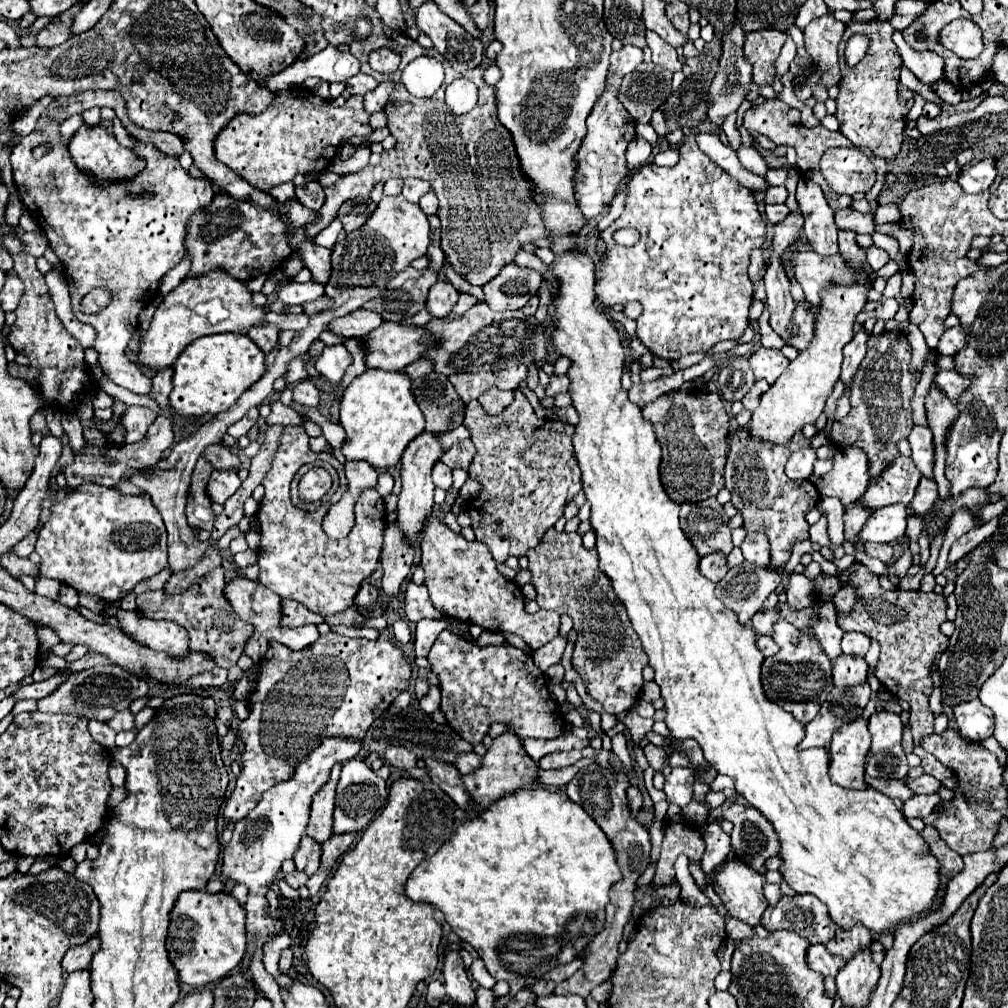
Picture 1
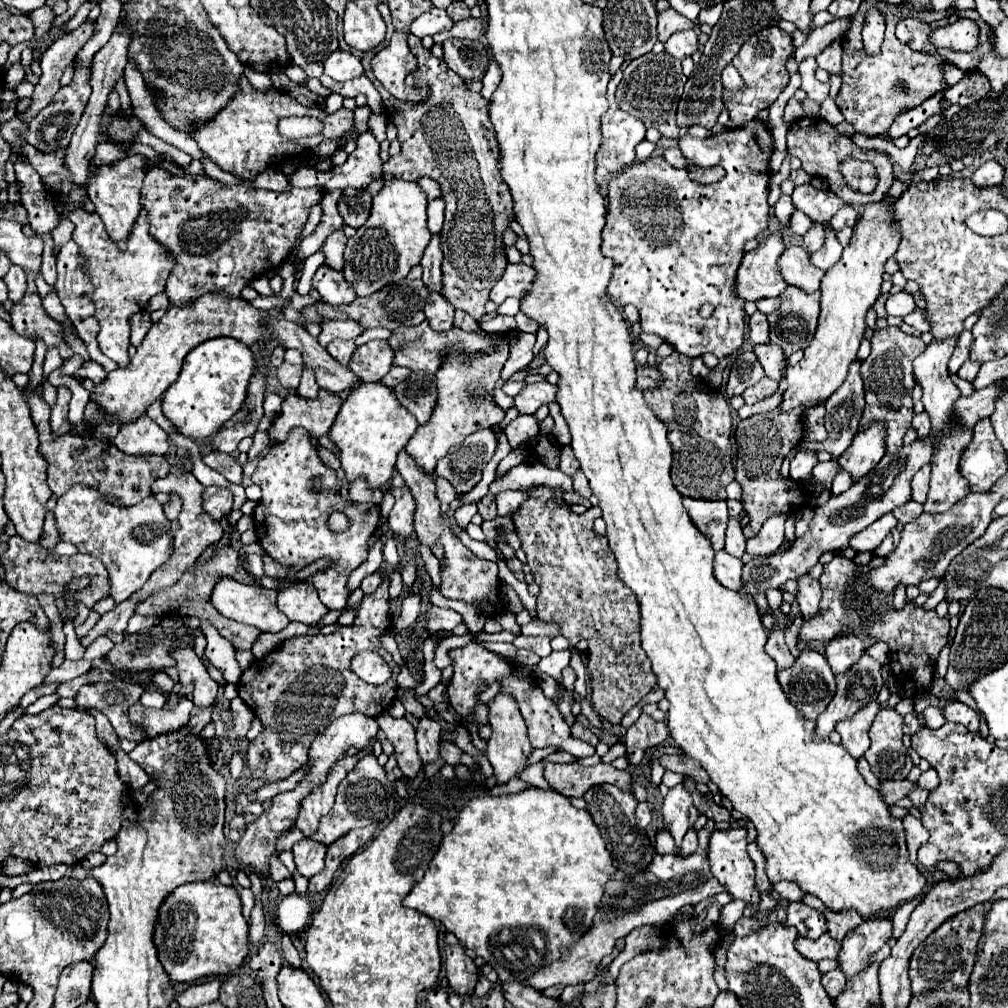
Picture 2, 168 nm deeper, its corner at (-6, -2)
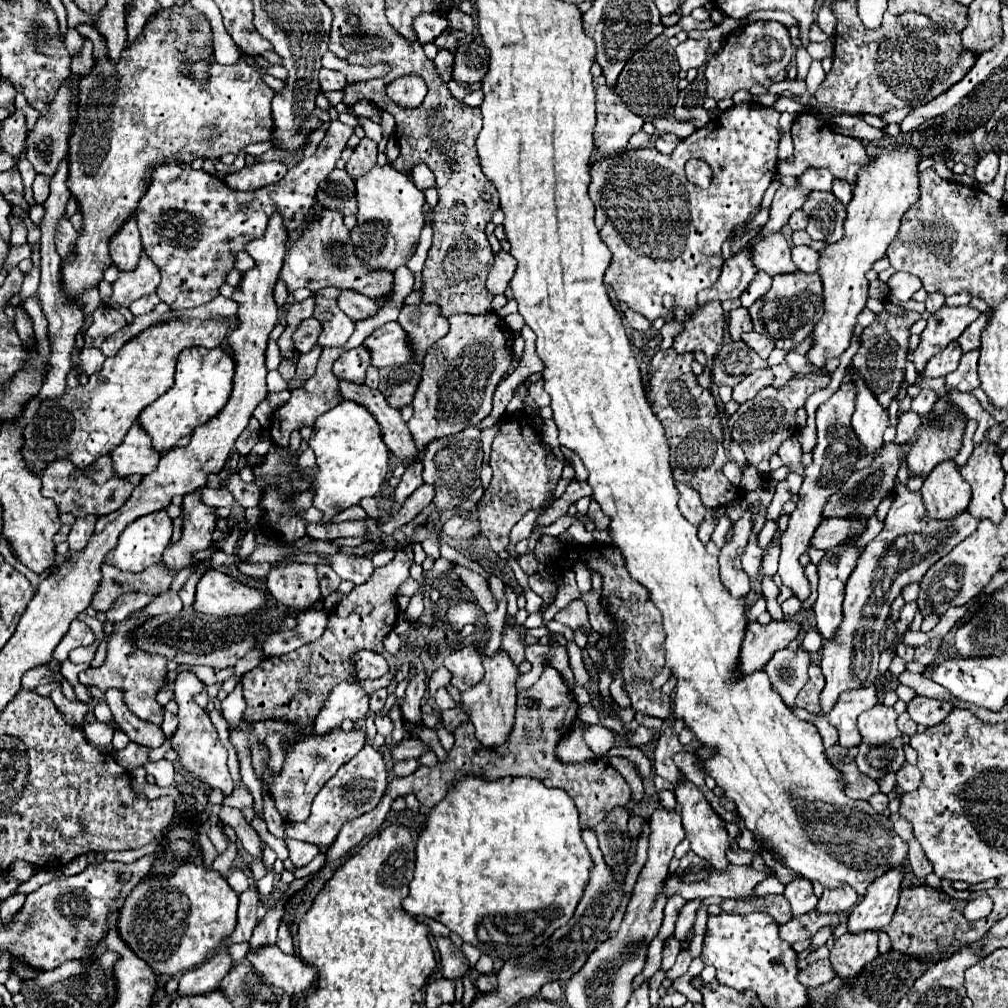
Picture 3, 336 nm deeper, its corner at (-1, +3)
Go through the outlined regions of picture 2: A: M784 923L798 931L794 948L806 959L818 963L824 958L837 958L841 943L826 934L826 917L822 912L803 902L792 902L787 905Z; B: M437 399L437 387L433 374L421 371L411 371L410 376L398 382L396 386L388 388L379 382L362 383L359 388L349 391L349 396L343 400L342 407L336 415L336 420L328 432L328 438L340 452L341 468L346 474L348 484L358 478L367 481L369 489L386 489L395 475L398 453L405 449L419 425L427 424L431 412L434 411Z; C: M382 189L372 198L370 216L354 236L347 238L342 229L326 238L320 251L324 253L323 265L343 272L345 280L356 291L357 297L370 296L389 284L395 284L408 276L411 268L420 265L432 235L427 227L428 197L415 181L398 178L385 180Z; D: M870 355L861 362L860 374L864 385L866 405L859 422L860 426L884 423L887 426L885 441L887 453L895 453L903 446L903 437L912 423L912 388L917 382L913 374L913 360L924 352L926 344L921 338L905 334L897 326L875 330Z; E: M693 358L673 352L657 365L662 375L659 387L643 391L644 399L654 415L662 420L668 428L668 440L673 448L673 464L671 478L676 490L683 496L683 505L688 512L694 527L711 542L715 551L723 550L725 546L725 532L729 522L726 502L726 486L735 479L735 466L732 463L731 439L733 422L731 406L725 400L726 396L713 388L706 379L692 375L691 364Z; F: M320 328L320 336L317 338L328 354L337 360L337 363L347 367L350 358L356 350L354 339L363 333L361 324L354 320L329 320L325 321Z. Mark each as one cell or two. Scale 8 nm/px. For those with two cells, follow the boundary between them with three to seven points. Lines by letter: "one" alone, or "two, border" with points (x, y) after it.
A: two, border (825, 934), (814, 939), (798, 935)
B: two, border (391, 388), (390, 390), (397, 400), (419, 424)
C: two, border (347, 238), (342, 256), (343, 271)
D: one
E: two, border (683, 497), (721, 499), (725, 501)
F: two, border (353, 340), (334, 338), (325, 347)

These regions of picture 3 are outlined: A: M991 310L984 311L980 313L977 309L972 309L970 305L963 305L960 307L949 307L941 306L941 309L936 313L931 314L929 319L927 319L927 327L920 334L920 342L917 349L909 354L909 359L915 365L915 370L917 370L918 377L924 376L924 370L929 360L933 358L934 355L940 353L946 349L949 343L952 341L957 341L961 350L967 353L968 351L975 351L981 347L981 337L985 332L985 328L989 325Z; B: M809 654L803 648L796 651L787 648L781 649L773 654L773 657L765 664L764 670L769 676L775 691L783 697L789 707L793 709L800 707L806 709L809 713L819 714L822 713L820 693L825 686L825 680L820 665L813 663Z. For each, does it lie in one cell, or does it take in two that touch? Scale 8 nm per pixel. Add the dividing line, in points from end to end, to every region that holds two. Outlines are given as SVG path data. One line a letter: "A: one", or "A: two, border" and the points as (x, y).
A: two, border (980, 313), (968, 327), (955, 340)
B: two, border (812, 662), (807, 669), (807, 677), (804, 684), (794, 699), (796, 706)

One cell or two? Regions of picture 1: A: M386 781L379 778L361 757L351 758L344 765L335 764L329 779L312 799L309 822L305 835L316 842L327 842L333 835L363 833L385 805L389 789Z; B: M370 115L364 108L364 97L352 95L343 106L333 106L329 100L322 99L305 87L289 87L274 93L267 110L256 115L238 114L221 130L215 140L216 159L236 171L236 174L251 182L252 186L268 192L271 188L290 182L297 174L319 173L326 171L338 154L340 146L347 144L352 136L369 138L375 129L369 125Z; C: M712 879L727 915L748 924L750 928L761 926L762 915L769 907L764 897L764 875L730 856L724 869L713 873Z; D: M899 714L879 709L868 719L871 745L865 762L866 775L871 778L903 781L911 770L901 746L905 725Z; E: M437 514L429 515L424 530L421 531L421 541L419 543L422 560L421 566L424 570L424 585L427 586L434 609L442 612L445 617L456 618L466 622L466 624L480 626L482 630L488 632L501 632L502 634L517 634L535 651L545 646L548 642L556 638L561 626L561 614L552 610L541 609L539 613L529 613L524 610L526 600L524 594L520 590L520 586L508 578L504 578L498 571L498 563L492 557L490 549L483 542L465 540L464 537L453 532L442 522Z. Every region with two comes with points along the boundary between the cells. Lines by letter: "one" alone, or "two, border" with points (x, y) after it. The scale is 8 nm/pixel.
A: two, border (342, 765), (334, 795), (331, 826), (333, 834)
B: one
C: one
D: one
E: one

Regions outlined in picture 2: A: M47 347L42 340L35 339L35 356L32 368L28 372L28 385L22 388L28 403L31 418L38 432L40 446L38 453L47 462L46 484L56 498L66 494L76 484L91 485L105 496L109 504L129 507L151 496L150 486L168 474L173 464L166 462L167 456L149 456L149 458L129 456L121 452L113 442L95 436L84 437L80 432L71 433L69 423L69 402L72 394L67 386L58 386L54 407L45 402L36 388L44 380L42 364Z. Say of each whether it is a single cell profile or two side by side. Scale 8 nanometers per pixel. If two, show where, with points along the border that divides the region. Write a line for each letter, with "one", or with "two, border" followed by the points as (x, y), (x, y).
A: two, border (51, 407), (48, 423), (52, 433), (54, 435), (70, 433)

